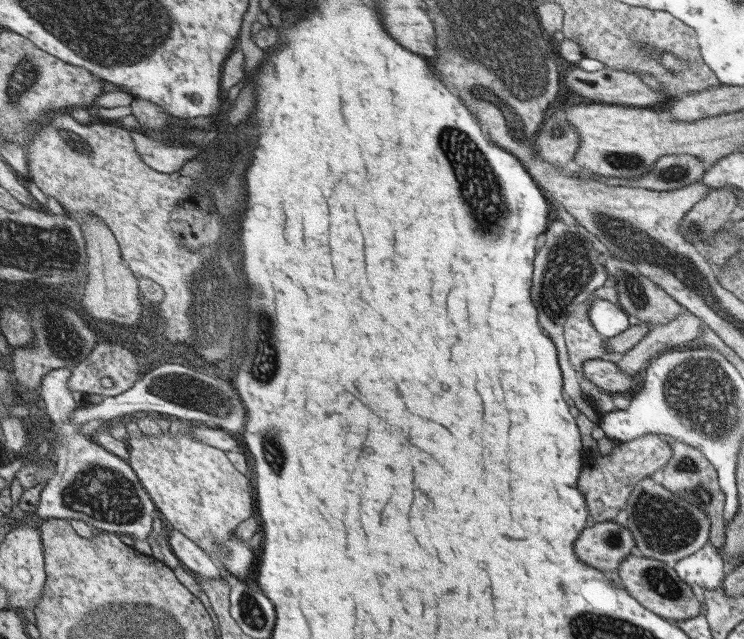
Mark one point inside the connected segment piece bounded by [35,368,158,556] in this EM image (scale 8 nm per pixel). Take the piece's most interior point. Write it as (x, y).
(91, 484)

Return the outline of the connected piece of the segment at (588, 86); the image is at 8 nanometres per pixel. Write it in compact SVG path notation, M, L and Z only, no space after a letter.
M602 65L596 66L593 72L585 72L581 68L570 69L565 76L565 84L577 92L579 96L607 102L607 104L627 104L627 106L649 107L654 105L664 106L669 100L662 91L655 91L647 86L635 73L613 70Z

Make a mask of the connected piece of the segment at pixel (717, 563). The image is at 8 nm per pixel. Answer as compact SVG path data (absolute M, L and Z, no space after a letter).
M705 542L695 553L673 563L672 567L695 591L699 588L703 590L719 587L727 574L718 550L709 542Z

